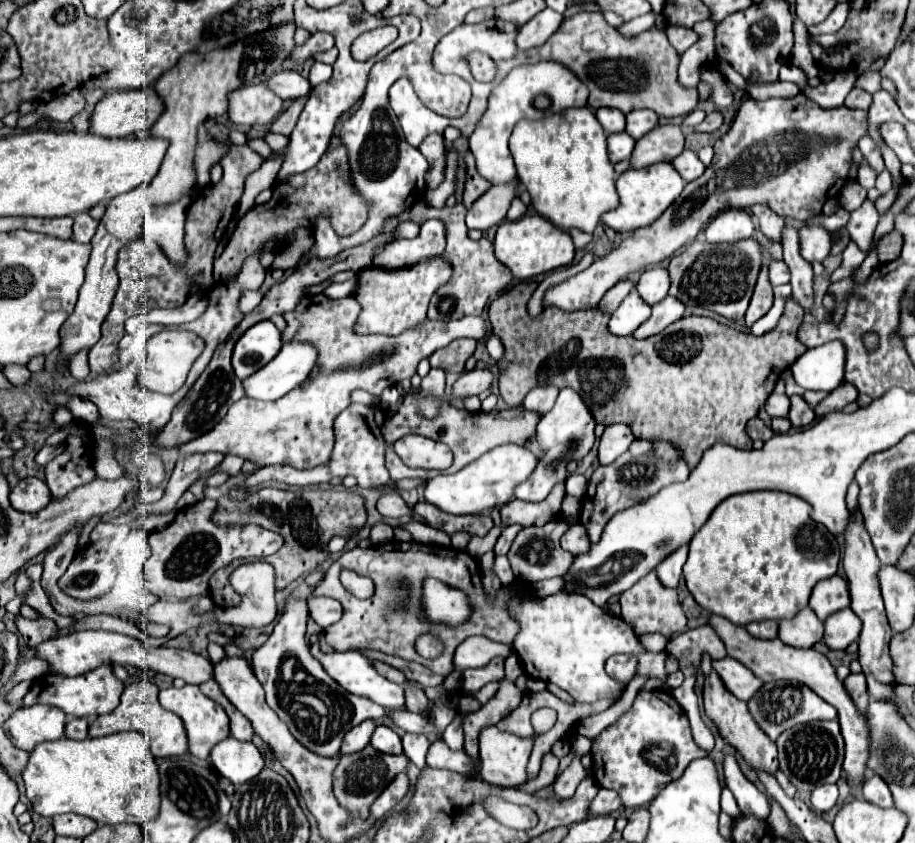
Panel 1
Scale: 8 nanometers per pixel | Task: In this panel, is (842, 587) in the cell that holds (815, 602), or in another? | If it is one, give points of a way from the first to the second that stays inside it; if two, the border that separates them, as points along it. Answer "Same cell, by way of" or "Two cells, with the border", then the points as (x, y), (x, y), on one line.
Same cell, by way of (831, 588)

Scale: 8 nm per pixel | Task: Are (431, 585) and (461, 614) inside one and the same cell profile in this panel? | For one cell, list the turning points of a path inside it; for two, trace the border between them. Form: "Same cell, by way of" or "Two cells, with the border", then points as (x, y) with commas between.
Same cell, by way of (454, 612)

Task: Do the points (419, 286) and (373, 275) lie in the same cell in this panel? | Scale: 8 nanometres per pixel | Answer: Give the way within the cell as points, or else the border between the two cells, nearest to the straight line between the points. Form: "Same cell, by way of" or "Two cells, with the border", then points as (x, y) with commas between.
Same cell, by way of (396, 282)

